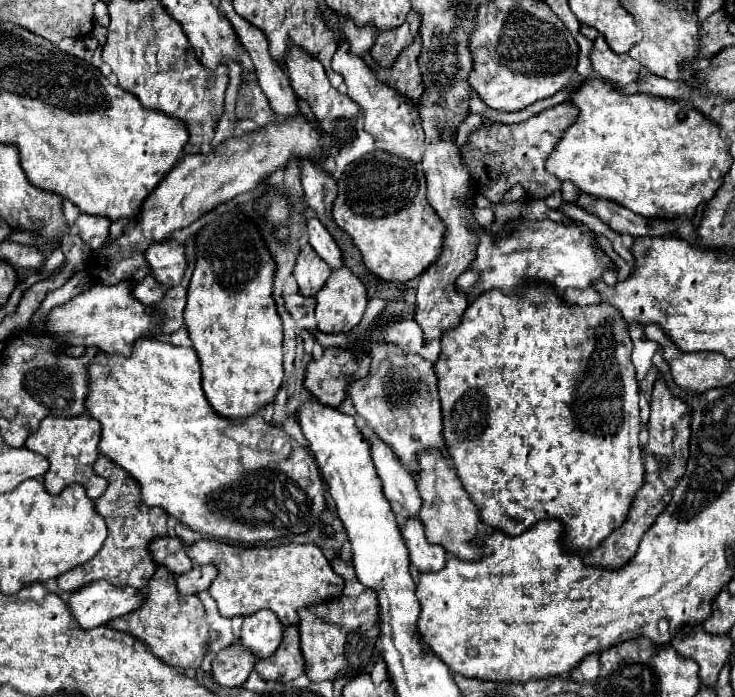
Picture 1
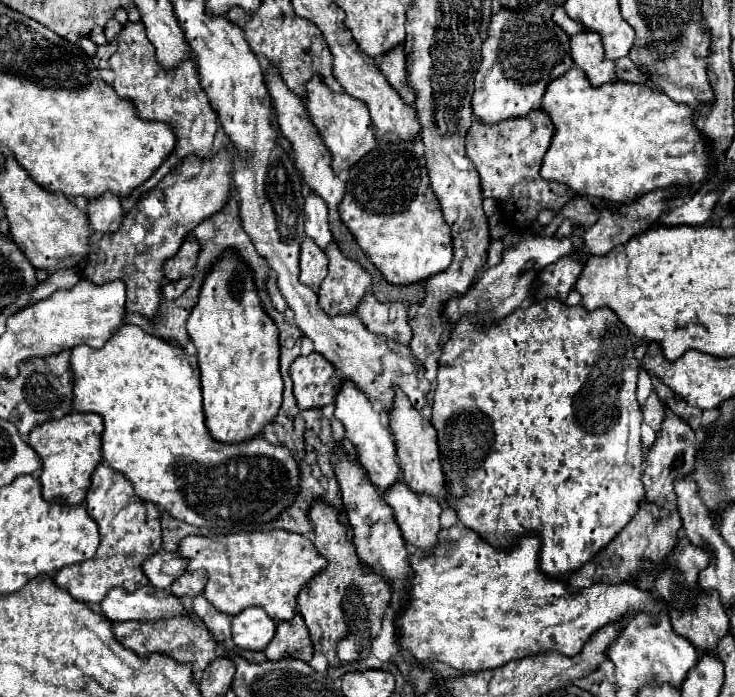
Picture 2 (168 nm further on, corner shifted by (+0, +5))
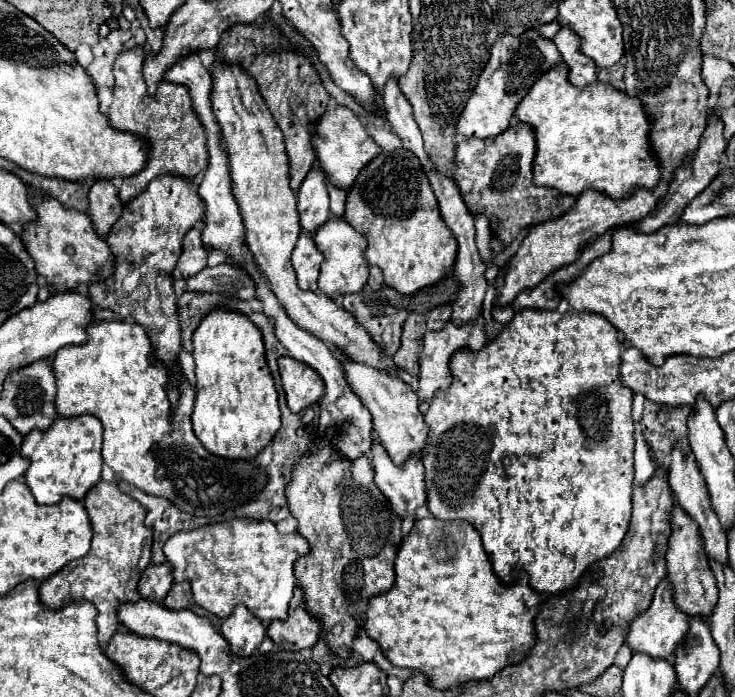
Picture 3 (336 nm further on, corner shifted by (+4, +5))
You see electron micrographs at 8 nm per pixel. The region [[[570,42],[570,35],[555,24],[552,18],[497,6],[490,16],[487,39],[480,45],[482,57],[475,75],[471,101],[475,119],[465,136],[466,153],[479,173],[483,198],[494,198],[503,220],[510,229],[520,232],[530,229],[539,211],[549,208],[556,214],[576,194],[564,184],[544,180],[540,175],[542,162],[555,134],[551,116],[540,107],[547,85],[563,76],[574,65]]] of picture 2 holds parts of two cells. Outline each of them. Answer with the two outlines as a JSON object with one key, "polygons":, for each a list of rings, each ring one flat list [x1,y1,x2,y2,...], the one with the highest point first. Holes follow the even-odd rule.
{"polygons":[[[500,6,493,9,487,39,480,45,482,57,474,79,471,104,475,118,497,124,537,111,547,85,574,65,570,42,570,35,552,18]],[[538,108,530,115,501,120,497,124,482,123,475,118,465,136,467,157,475,165,480,177,483,198,494,198,502,218,510,229,524,232,530,229,539,211,549,208,554,214,560,211,576,192,564,184,544,180,540,168,555,134,551,116]]]}

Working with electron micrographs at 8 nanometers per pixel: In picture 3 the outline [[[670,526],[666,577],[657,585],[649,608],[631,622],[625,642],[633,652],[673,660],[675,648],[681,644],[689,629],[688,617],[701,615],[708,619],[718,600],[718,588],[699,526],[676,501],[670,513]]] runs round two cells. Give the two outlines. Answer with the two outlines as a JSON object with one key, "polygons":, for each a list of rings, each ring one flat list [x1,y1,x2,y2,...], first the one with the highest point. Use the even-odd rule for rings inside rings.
{"polygons":[[[674,501,670,513,671,535,669,536,666,552,667,574,675,591,677,606,688,617,701,615,708,619,718,600,718,588,713,571,709,565,710,559,704,550,703,538,699,526,688,516,683,508]],[[665,577,657,585,649,608,631,622,625,642,633,652,643,652,653,658,673,660,675,648,681,644,688,629,688,615,677,606,673,586]]]}

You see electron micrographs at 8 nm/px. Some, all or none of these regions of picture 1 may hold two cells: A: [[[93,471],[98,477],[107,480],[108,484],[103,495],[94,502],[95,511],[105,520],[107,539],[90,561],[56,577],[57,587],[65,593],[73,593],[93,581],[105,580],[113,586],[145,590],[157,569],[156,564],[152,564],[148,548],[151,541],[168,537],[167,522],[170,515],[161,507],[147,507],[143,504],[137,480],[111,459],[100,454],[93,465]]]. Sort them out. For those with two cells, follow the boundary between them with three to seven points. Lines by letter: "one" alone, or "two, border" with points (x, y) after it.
A: one

